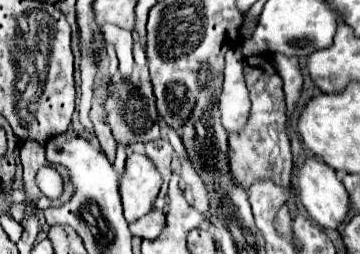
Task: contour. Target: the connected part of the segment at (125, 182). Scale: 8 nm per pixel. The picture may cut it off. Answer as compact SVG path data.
M127 156L127 166L119 188L123 198L123 214L127 222L135 222L137 218L151 212L161 184L161 174L157 172L157 168L153 168L153 162L147 156Z

